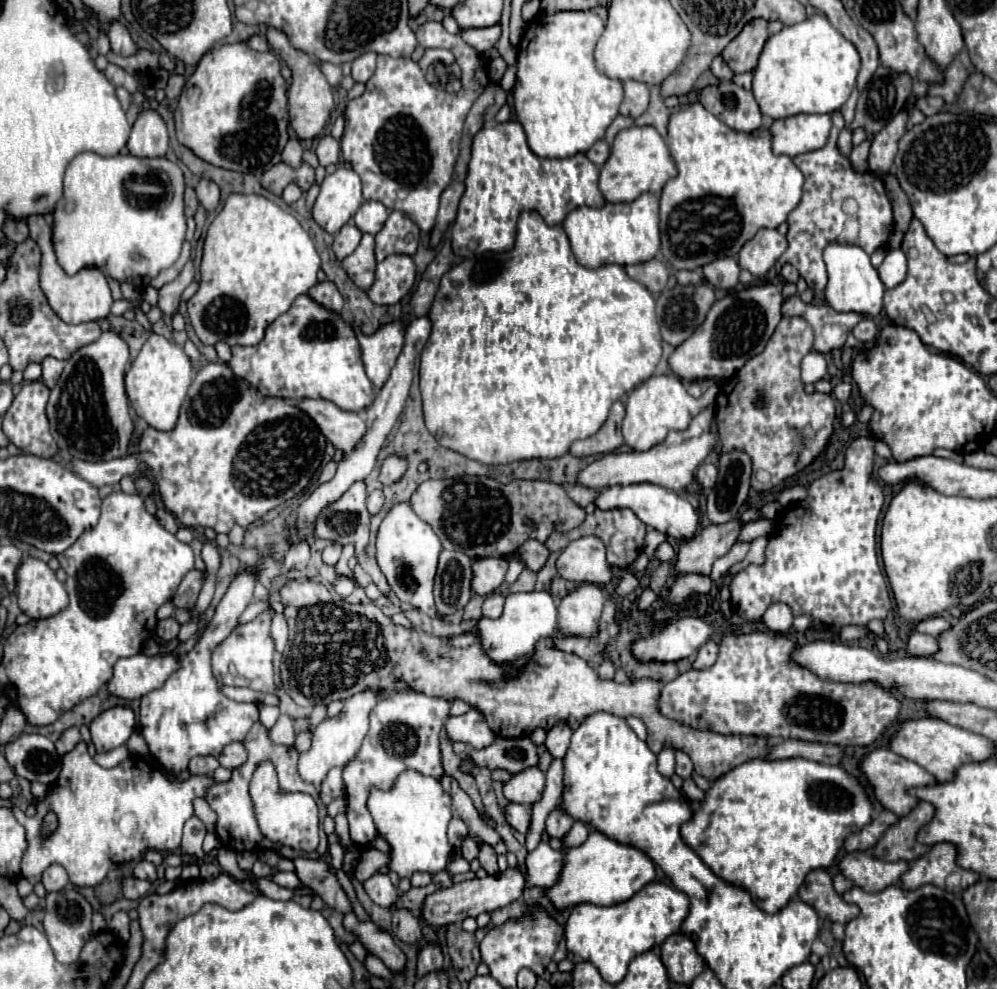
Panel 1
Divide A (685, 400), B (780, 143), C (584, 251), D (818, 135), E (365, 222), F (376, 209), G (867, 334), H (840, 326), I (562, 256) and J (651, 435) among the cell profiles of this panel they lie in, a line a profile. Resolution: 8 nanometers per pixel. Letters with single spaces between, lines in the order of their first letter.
A J
B D
C
E F
G
H
I

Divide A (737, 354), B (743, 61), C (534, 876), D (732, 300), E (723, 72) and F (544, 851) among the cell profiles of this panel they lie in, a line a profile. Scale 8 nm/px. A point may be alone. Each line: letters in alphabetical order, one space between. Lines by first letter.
A D
B
C F
E

